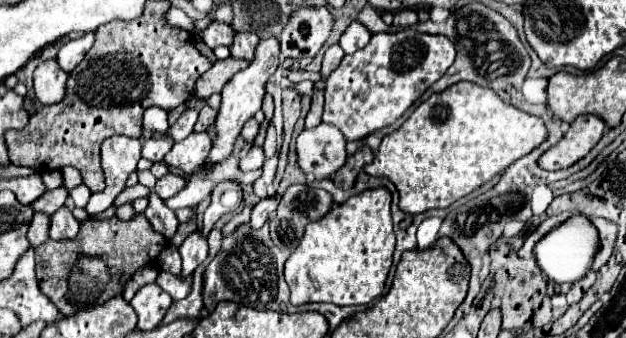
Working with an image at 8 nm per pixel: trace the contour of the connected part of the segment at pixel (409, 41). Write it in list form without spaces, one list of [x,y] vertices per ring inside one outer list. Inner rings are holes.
[[[415,27],[391,31],[391,33],[377,33],[371,37],[367,47],[345,55],[341,65],[327,77],[325,83],[325,111],[323,123],[335,125],[347,141],[359,141],[373,131],[379,131],[399,119],[455,61],[455,47],[443,35],[429,35],[421,33]]]

